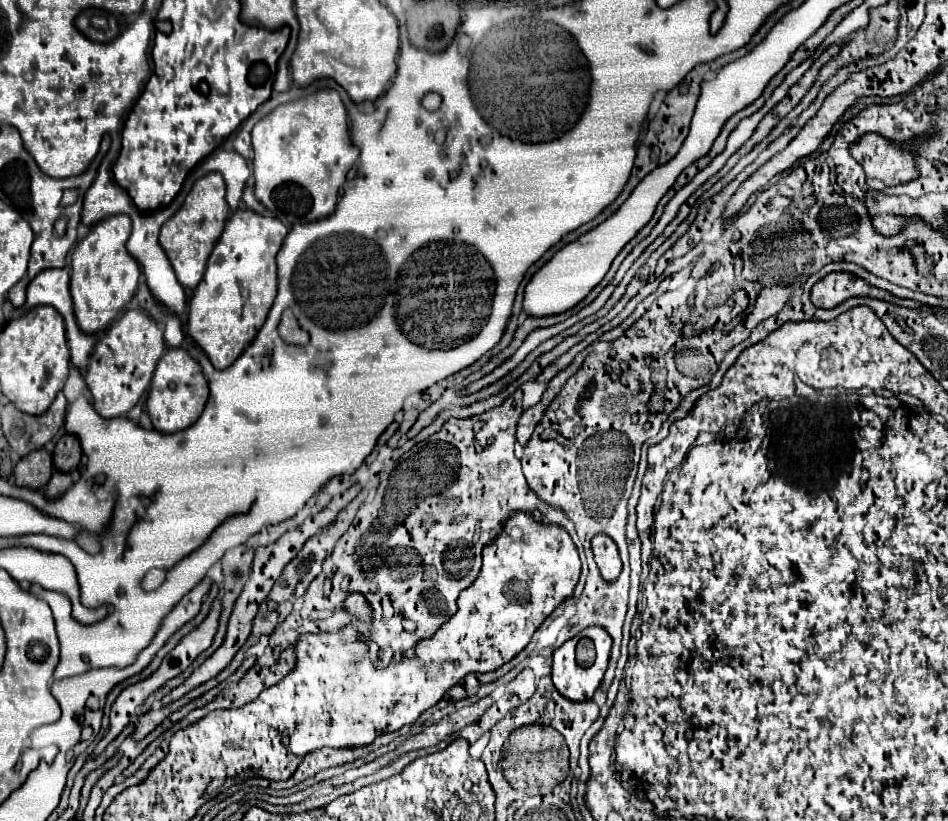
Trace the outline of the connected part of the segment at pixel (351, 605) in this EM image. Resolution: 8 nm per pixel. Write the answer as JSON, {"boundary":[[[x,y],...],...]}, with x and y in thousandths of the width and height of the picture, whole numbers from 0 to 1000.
{"boundary":[[[370,724],[364,736],[366,736],[366,743],[370,748],[374,748],[381,758],[385,758],[387,762],[391,760],[391,743],[389,743],[385,728],[381,728],[381,724]]]}

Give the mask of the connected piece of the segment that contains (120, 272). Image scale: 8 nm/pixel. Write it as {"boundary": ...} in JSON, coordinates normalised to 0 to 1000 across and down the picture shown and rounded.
{"boundary":[[[115,263],[102,270],[75,309],[77,378],[81,395],[90,407],[102,407],[104,402],[111,402],[119,390],[123,390],[123,385],[130,380],[130,375],[138,368],[142,358],[149,326],[142,314],[138,314],[132,305],[136,285],[136,263]]]}

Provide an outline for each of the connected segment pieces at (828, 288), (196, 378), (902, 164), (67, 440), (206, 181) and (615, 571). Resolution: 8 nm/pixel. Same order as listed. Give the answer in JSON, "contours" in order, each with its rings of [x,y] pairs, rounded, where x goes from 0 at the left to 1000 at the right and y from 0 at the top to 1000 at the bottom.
{"contours":[[[[879,331],[866,339],[858,351],[855,351],[855,368],[862,375],[881,375],[893,363],[900,361],[919,361],[925,363],[929,353],[915,346],[912,341],[891,334],[891,331]]],[[[178,424],[166,443],[159,465],[159,477],[155,485],[155,502],[159,507],[161,521],[170,529],[185,529],[189,524],[199,521],[212,507],[218,485],[220,470],[212,453],[212,446],[197,431],[195,424]]],[[[912,163],[908,173],[898,178],[898,188],[912,205],[915,217],[925,217],[934,227],[946,227],[967,217],[963,188],[955,178],[942,178],[927,163]]],[[[66,529],[60,536],[58,551],[56,551],[56,565],[60,575],[75,575],[83,568],[85,563],[85,543],[79,531]]],[[[225,210],[225,212],[210,217],[204,224],[193,251],[187,256],[185,263],[180,263],[172,273],[168,295],[170,295],[172,305],[176,307],[176,314],[180,317],[191,348],[206,351],[212,343],[212,339],[216,334],[218,314],[235,283],[239,263],[242,263],[242,251],[237,246],[237,222],[235,222],[233,212]]],[[[628,653],[623,665],[626,665],[626,677],[628,677],[628,685],[636,706],[638,709],[649,706],[655,697],[655,680],[651,675],[649,660],[640,653]]]]}

